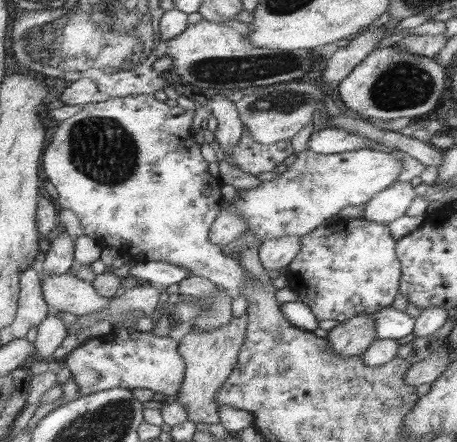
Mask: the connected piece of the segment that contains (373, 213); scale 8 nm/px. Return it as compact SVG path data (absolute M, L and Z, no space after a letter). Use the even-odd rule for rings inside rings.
M394 182L392 186L380 191L376 197L366 203L363 218L388 226L398 217L405 215L415 197L412 184Z

